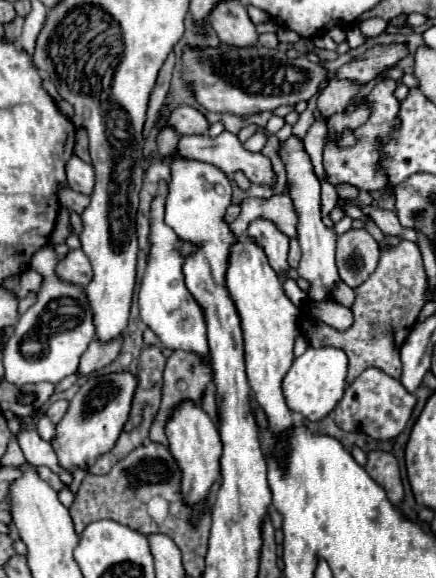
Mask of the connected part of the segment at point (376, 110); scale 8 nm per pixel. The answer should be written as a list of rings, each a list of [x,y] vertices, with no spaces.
[[[383,78],[381,82],[375,84],[375,88],[369,92],[367,96],[367,104],[369,104],[369,120],[355,128],[353,134],[357,134],[357,144],[355,146],[339,146],[341,134],[333,136],[331,140],[325,142],[325,152],[323,152],[323,168],[327,172],[327,180],[337,186],[337,184],[351,184],[359,190],[381,190],[383,186],[387,186],[387,176],[383,172],[377,170],[379,160],[381,160],[381,146],[393,136],[393,132],[399,128],[401,120],[399,120],[399,100],[395,98],[395,88],[397,82],[391,78]]]

